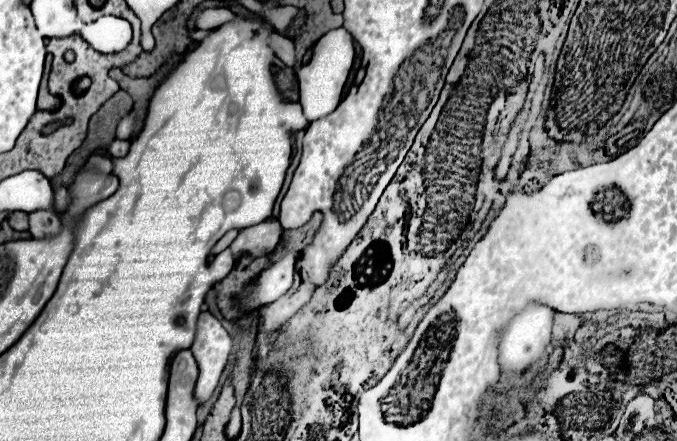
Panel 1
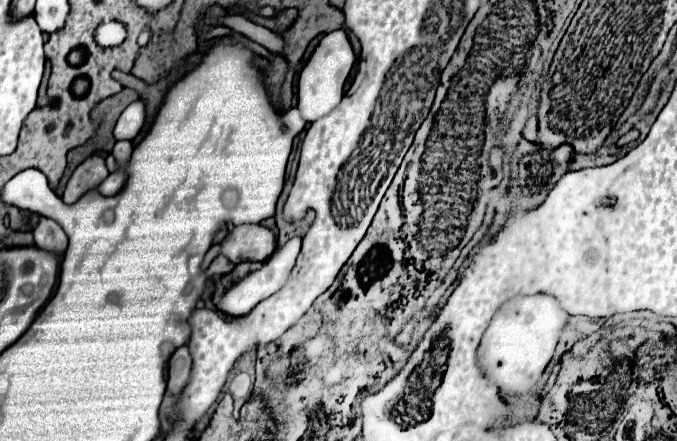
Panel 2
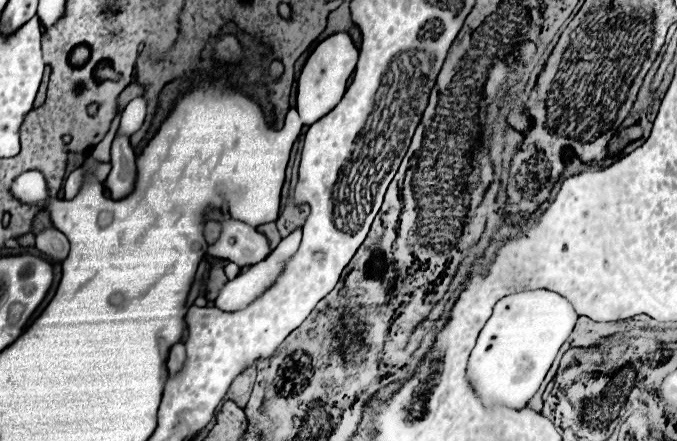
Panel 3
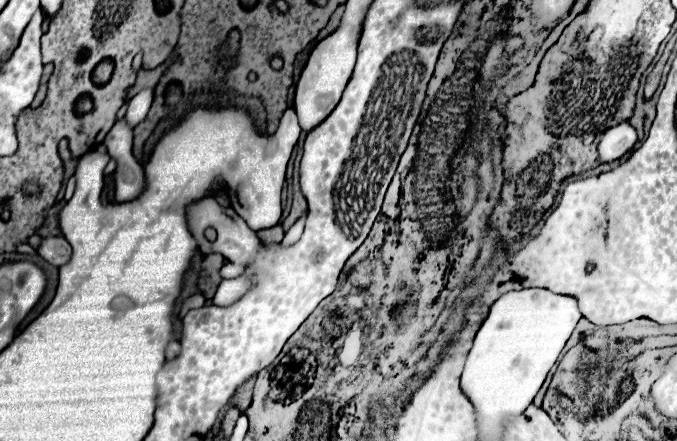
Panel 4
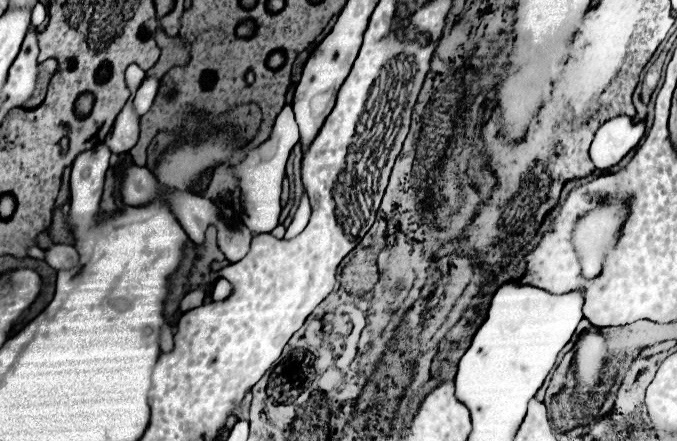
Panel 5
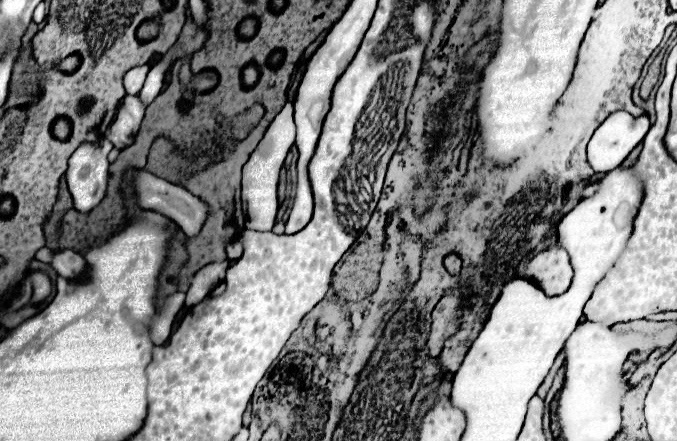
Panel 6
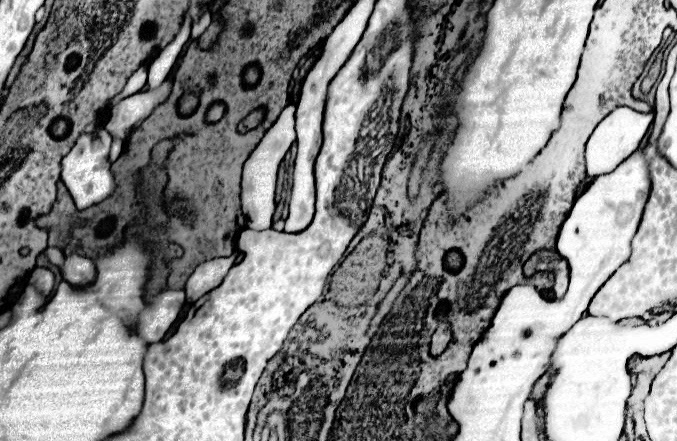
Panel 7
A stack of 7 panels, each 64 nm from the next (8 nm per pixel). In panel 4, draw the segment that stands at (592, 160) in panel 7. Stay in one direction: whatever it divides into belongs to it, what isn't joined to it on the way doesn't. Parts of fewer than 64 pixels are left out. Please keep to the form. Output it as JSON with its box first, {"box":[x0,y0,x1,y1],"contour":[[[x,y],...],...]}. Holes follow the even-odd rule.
{"box":[598,120,638,164],"contour":[[[628,120],[606,128],[600,134],[600,142],[598,142],[598,160],[600,160],[600,164],[622,158],[628,150],[632,150],[632,146],[636,142],[638,142],[638,132],[636,132],[634,126],[630,126]]]}

